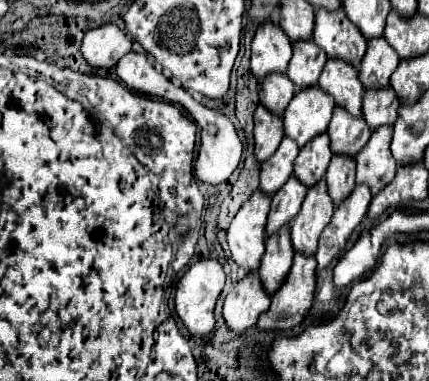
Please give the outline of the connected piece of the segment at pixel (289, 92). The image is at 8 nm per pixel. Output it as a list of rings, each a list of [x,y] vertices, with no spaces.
[[[271,73],[265,81],[259,81],[259,101],[277,115],[283,115],[295,91],[295,85],[285,77],[285,73]]]

